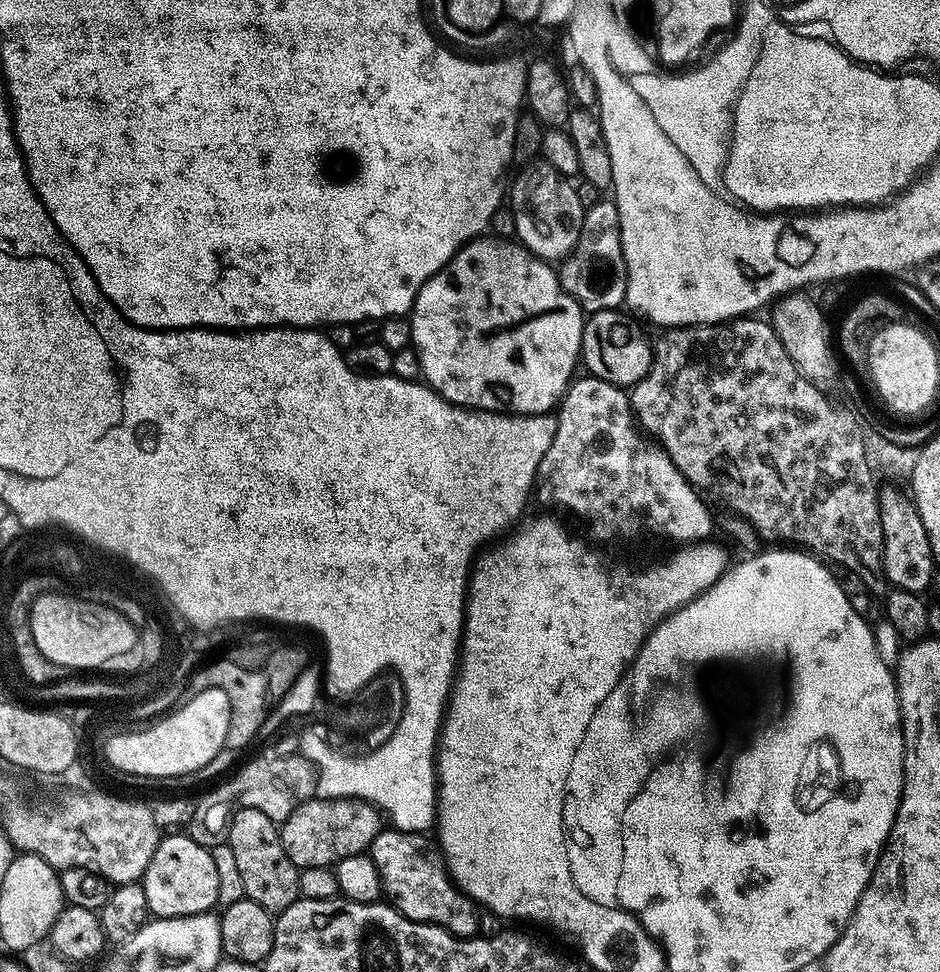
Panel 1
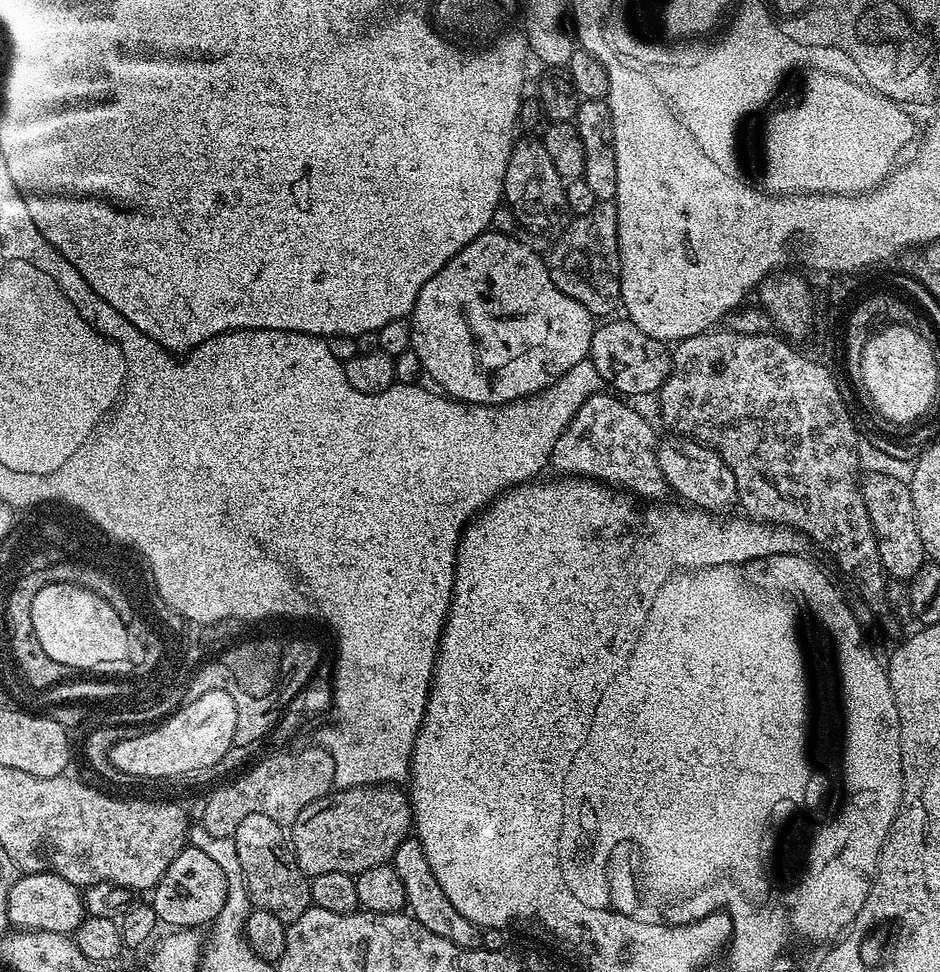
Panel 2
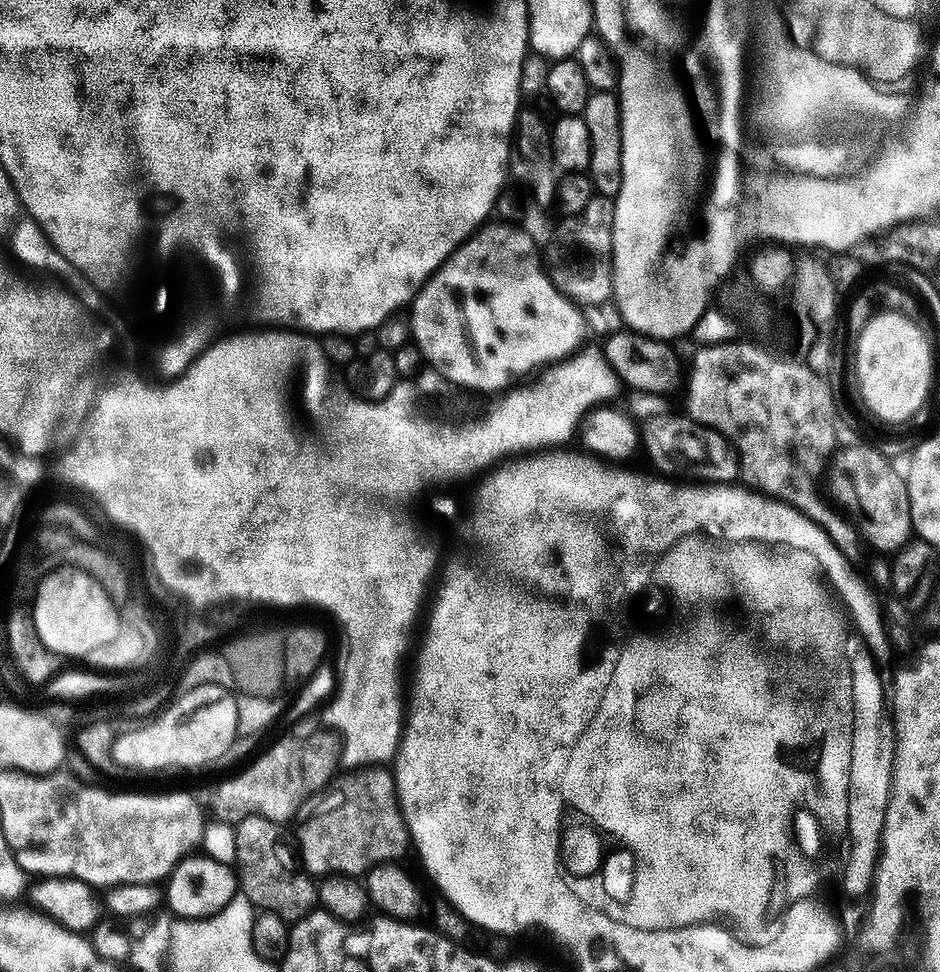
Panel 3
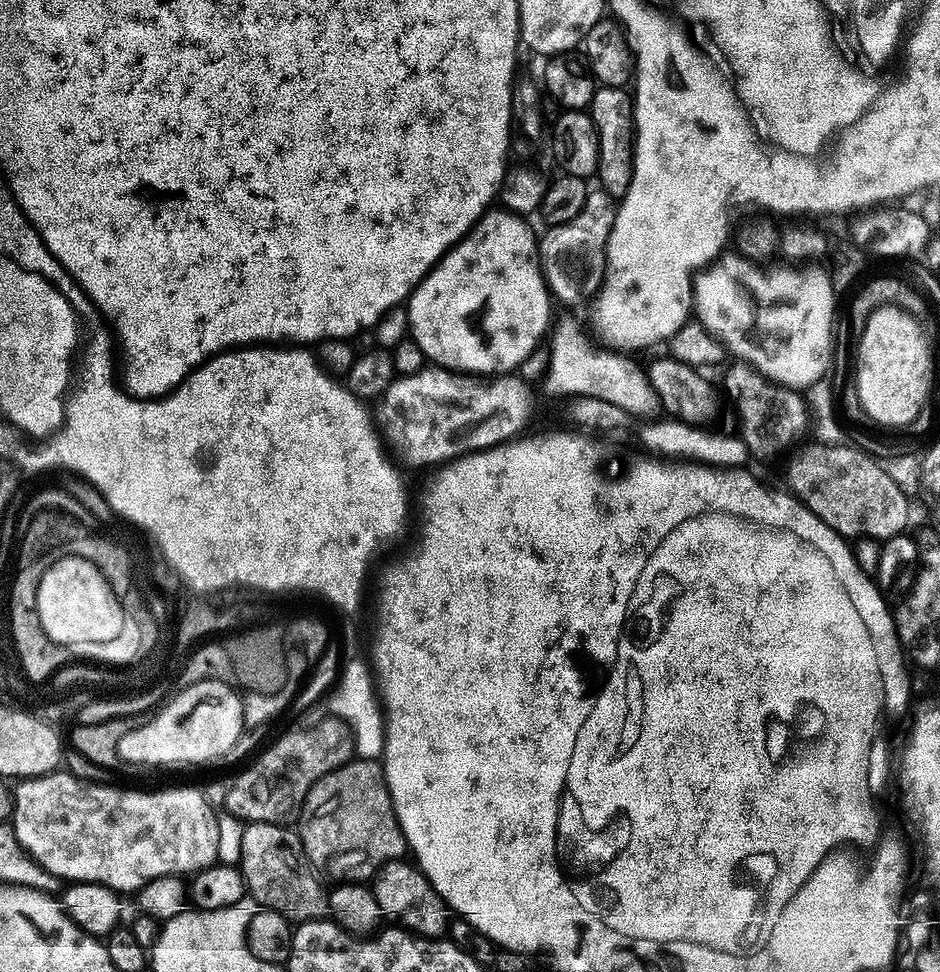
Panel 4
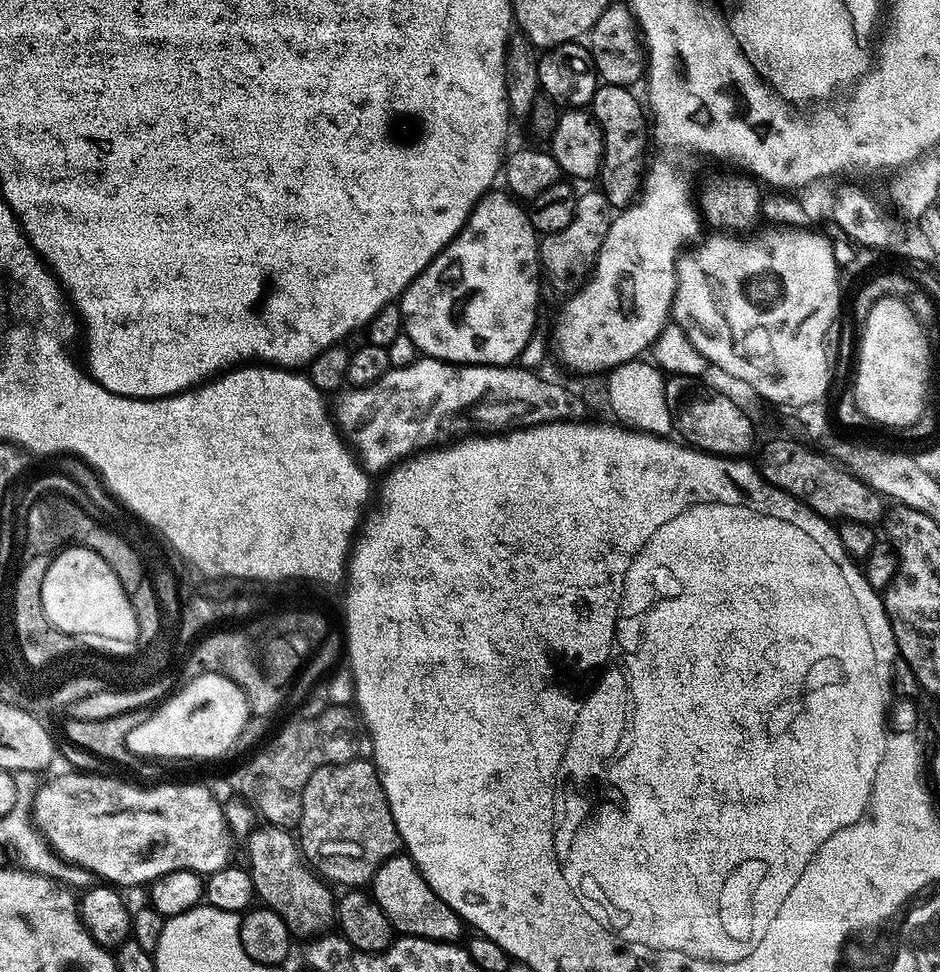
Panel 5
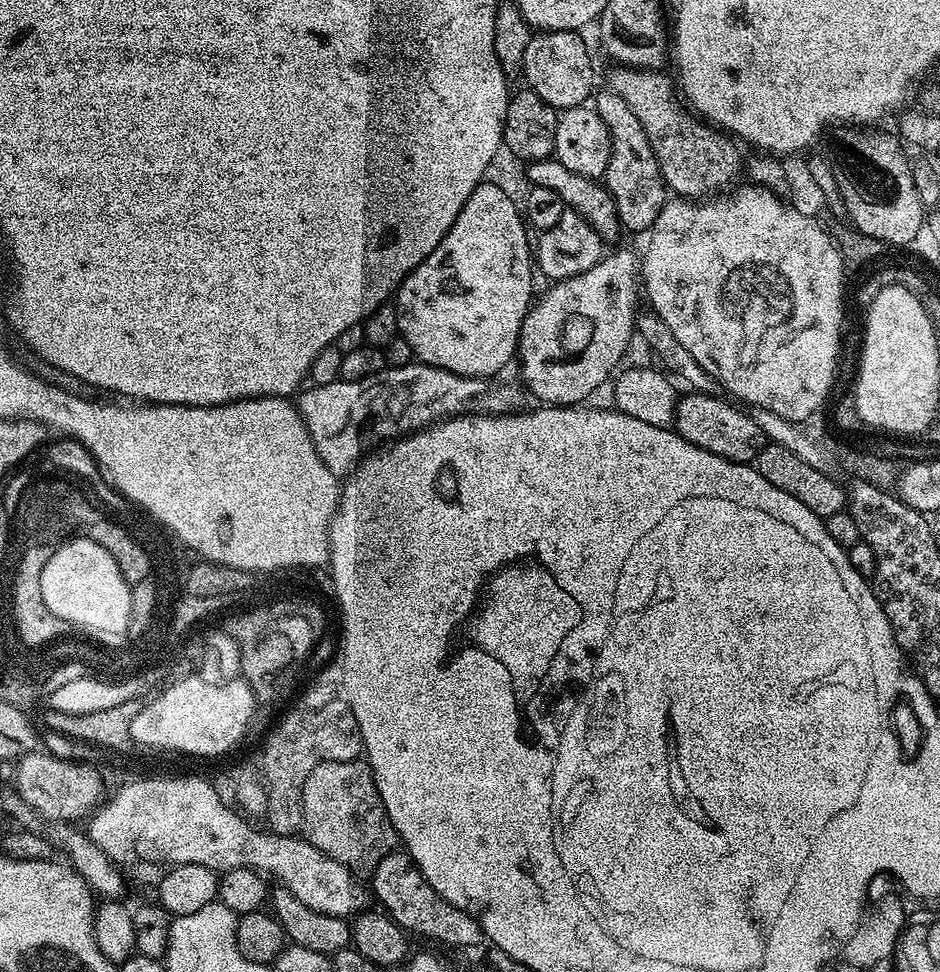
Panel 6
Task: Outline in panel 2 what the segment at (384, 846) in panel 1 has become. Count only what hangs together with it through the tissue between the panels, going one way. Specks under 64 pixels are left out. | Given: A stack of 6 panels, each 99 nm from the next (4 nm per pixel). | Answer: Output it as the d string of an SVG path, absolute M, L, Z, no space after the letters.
M409 838L401 842L390 863L392 869L398 874L398 878L402 878L402 890L406 890L404 902L412 919L426 926L430 934L438 934L438 938L450 938L454 946L474 949L481 947L482 929L480 925L470 922L465 916L458 914L454 906L450 906L450 898L442 894L442 886L438 886L438 878L434 878L434 870L430 870L430 862L426 862L426 854L419 840Z

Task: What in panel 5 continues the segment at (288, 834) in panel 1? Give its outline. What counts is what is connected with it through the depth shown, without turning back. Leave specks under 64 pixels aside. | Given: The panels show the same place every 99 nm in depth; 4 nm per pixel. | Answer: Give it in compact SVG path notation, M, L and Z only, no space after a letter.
M371 759L327 764L310 774L310 782L302 790L298 848L303 859L325 881L348 884L344 886L367 885L378 866L401 851L398 826L394 814L390 814L380 773Z

